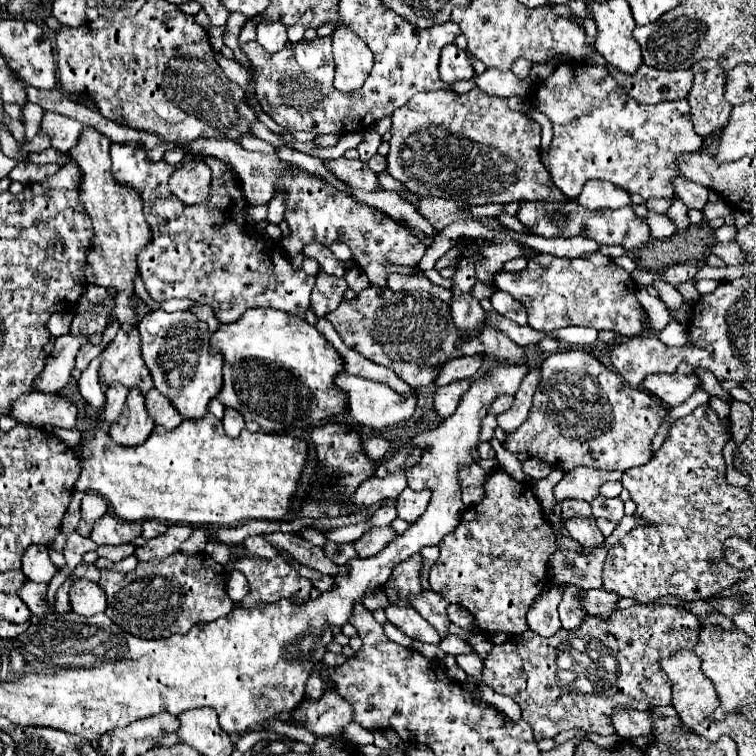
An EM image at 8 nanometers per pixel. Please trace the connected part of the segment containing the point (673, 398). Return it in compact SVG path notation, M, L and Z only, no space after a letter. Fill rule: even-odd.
M661 373L661 375L649 375L643 381L643 387L659 397L667 407L677 407L685 403L701 385L701 379L697 375L679 375L679 373Z

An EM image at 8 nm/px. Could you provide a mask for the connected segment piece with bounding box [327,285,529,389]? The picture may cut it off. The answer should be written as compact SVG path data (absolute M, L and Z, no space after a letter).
M379 287L363 289L353 301L341 301L337 311L331 311L327 319L333 323L347 347L355 349L373 363L393 369L411 387L425 387L437 377L437 367L449 359L463 355L487 355L499 359L501 363L523 365L527 363L527 353L523 347L515 345L499 329L483 325L483 331L471 339L461 341L451 319L449 305L441 299L433 299L429 293L421 291L381 291Z

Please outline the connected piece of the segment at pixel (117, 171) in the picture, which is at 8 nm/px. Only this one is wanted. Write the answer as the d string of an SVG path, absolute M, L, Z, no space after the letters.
M113 143L111 145L111 161L113 161L113 177L117 183L131 187L139 193L143 201L143 213L153 227L153 247L149 251L141 251L141 279L145 283L151 299L163 303L167 299L191 299L195 303L205 303L213 307L217 319L221 323L237 321L247 309L255 307L273 307L285 311L287 315L295 315L305 319L309 309L309 295L315 285L315 277L307 275L303 269L295 269L291 261L285 257L281 245L267 239L263 233L253 233L245 215L231 215L231 209L215 209L213 205L185 205L169 191L169 175L173 173L173 165L165 161L151 163L145 159L145 149L135 143Z

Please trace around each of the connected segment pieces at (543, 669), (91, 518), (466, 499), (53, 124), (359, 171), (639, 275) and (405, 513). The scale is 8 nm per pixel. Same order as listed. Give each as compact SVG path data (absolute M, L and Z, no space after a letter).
M633 605L623 611L613 611L607 619L587 615L577 631L559 629L551 637L541 637L533 631L513 635L503 645L493 645L485 657L483 681L495 689L495 693L511 695L523 711L523 719L533 727L535 739L553 739L565 729L579 727L587 733L615 735L611 715L615 709L631 707L637 711L649 711L657 705L671 703L671 683L661 669L661 659L675 655L681 649L695 649L699 639L697 619L673 605Z
M85 493L83 501L81 501L81 521L79 521L77 531L83 537L89 537L91 527L105 513L107 513L107 501L101 495L97 495L97 493Z
M467 487L467 489L463 489L463 503L465 505L479 503L481 495L483 495L483 487Z
M43 113L41 131L51 135L51 143L55 149L69 151L75 143L79 143L83 125L75 119L69 119L59 113Z
M339 157L339 159L323 159L323 165L341 181L349 183L355 189L365 189L365 191L377 191L379 183L377 183L377 175L367 167L367 163L363 163L361 159L347 159L347 157Z
M637 269L637 271L633 271L633 281L637 283L637 285L641 285L641 287L647 287L647 285L651 285L655 279L659 279L659 275L653 275L653 273L649 273L649 271L641 271L641 269Z
M409 487L397 497L397 513L399 513L399 517L403 519L403 521L407 521L407 523L415 523L421 515L423 515L423 511L425 511L425 507L429 505L429 491L421 491L421 493L415 493L415 491L411 491Z

